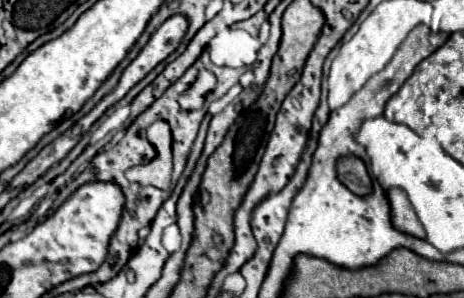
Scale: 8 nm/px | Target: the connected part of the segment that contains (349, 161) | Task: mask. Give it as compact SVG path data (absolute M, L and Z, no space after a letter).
M357 157L341 159L337 173L339 173L341 183L345 183L353 193L357 193L357 195L371 193L371 179L369 179L369 173L361 159L357 159Z

